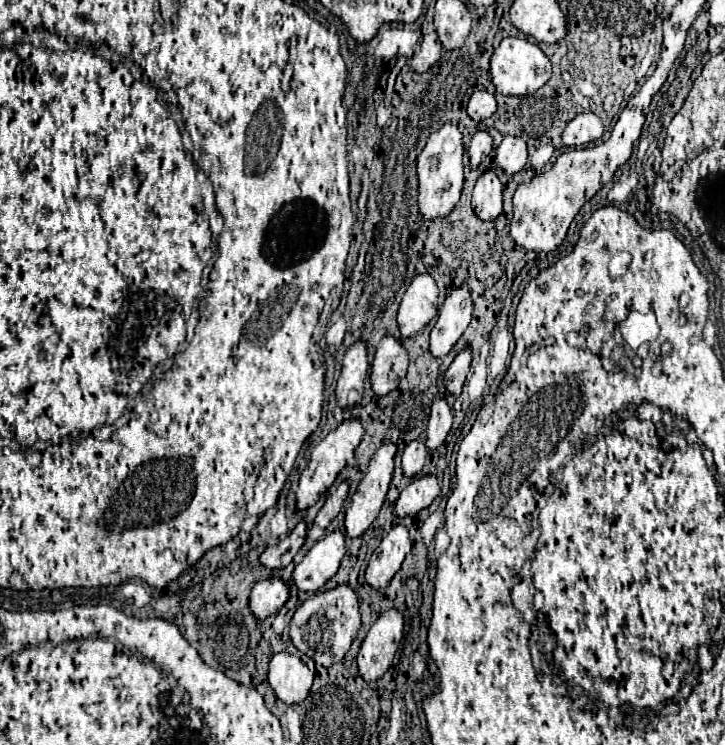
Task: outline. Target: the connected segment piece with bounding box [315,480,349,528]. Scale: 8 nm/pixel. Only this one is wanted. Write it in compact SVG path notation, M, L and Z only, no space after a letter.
M343 480L325 500L323 508L319 510L317 518L315 518L315 524L321 526L321 528L327 528L329 522L339 514L339 510L343 508L343 502L347 498L347 492L349 492L349 480Z

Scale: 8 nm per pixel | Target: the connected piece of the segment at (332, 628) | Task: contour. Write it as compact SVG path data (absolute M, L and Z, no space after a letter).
M341 584L337 588L307 598L303 606L293 614L293 620L289 624L289 636L301 654L313 658L315 664L319 666L331 666L337 664L347 654L351 642L359 632L359 626L361 626L359 600L351 586Z

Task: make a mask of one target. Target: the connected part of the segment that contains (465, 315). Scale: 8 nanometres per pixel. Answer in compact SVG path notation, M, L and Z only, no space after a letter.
M465 286L455 288L445 304L439 310L437 324L431 332L431 354L435 358L441 358L449 354L449 350L455 346L455 342L461 338L465 328L469 326L473 316L473 300Z

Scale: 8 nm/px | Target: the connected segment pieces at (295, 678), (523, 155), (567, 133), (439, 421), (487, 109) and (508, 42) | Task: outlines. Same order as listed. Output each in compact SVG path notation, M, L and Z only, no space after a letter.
M279 652L269 662L269 684L285 704L303 702L313 684L313 672L299 656Z
M505 136L497 148L495 162L505 170L505 174L513 176L527 164L527 144L517 136Z
M593 112L575 116L563 130L563 144L567 148L583 148L591 142L597 142L603 136L605 128L599 116Z
M435 398L431 404L431 414L429 414L429 426L427 426L427 446L437 448L445 442L449 430L453 424L453 414L445 402L445 398Z
M487 90L481 92L473 92L469 104L467 104L467 114L475 120L481 122L485 118L489 118L495 112L495 98L493 94L489 94Z
M509 36L501 40L499 48L491 56L491 76L499 94L525 96L539 90L551 78L551 62L537 44L531 44L527 38Z

